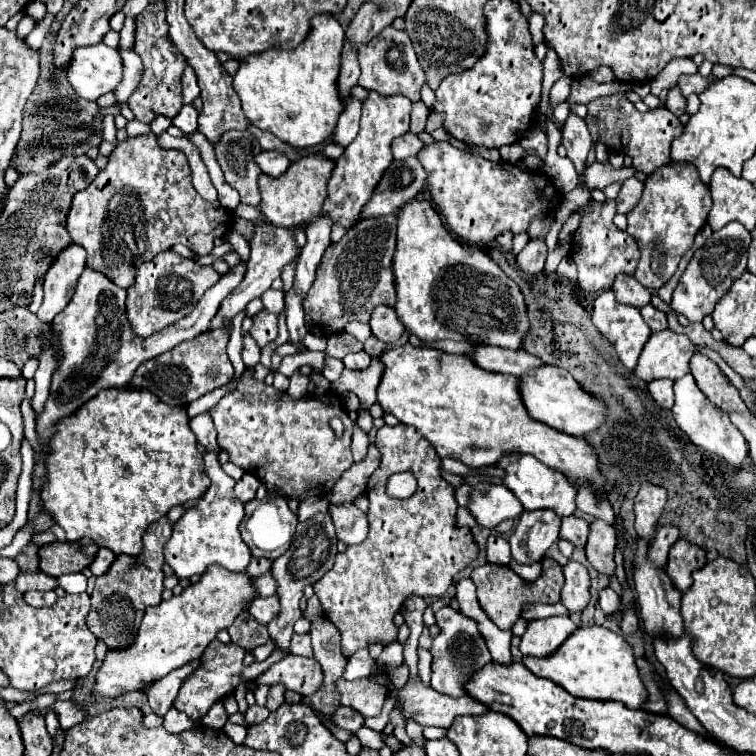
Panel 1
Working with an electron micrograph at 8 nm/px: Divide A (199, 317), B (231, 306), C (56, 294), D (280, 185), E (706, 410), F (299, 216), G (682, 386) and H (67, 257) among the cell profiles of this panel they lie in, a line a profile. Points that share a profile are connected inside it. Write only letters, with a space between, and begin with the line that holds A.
A
B
C H
D F
E G

